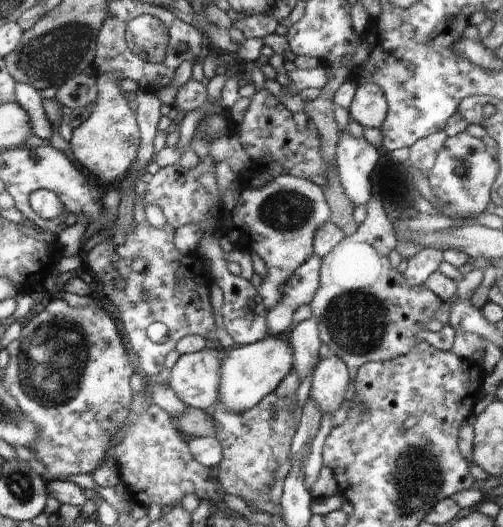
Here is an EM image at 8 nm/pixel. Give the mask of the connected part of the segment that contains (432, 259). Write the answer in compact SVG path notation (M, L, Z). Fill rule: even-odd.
M425 247L407 259L407 268L401 276L405 278L407 286L424 285L427 278L438 271L441 262L444 262L443 251Z

